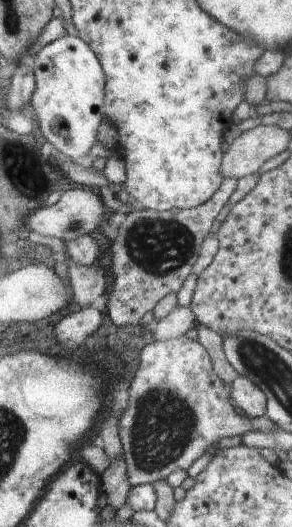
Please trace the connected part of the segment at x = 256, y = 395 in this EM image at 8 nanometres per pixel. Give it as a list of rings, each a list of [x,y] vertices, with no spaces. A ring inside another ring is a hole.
[[[238,375],[230,385],[230,397],[248,417],[259,419],[266,415],[265,394],[249,378]]]

